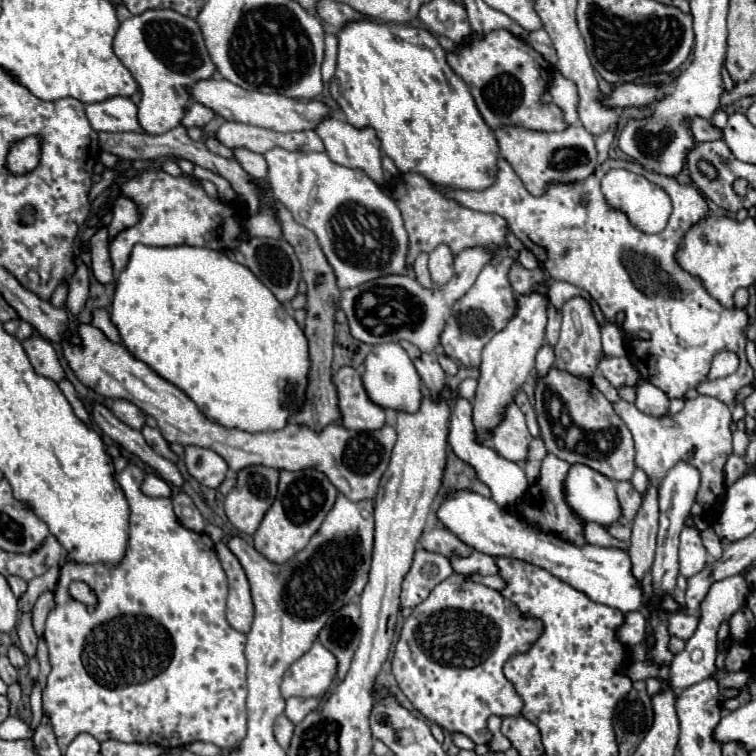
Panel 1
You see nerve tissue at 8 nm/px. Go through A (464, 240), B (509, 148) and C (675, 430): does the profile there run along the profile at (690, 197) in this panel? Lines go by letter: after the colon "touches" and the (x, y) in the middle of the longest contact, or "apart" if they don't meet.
A: touches (477, 210)
B: touches (548, 186)
C: touches (715, 398)

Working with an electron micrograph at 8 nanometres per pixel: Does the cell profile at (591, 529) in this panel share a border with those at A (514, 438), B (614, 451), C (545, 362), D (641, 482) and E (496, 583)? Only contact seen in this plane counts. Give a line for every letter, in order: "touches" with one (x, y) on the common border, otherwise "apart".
A: apart
B: apart
C: apart
D: apart
E: apart

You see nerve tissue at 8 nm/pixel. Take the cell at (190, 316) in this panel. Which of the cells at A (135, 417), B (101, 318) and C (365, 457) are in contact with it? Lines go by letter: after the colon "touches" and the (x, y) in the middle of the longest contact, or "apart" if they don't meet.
A: apart
B: touches (115, 326)
C: touches (193, 400)

